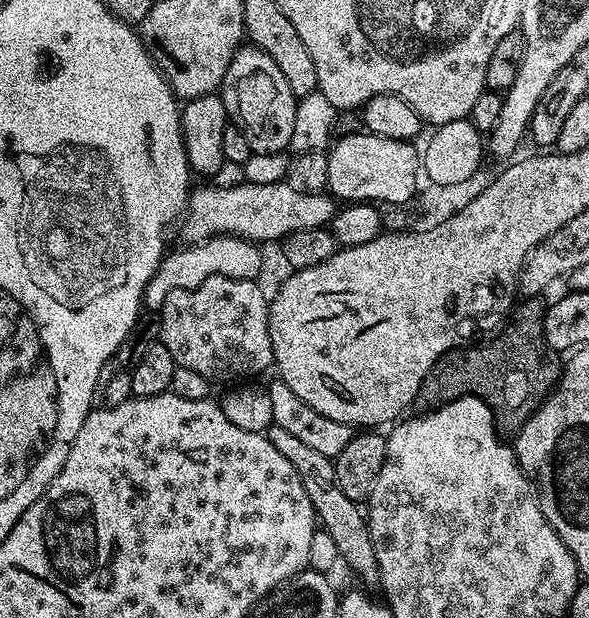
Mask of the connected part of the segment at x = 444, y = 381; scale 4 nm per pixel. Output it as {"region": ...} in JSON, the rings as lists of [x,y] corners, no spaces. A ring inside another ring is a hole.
{"region":[[[537,302],[527,303],[530,303],[527,307],[517,308],[518,323],[503,326],[489,341],[445,351],[432,369],[428,369],[428,377],[424,377],[414,403],[422,409],[433,409],[474,395],[490,407],[499,436],[506,441],[513,440],[547,395],[555,390],[564,366],[559,352],[553,351],[546,340],[543,312],[540,307],[538,311],[534,304]]]}

